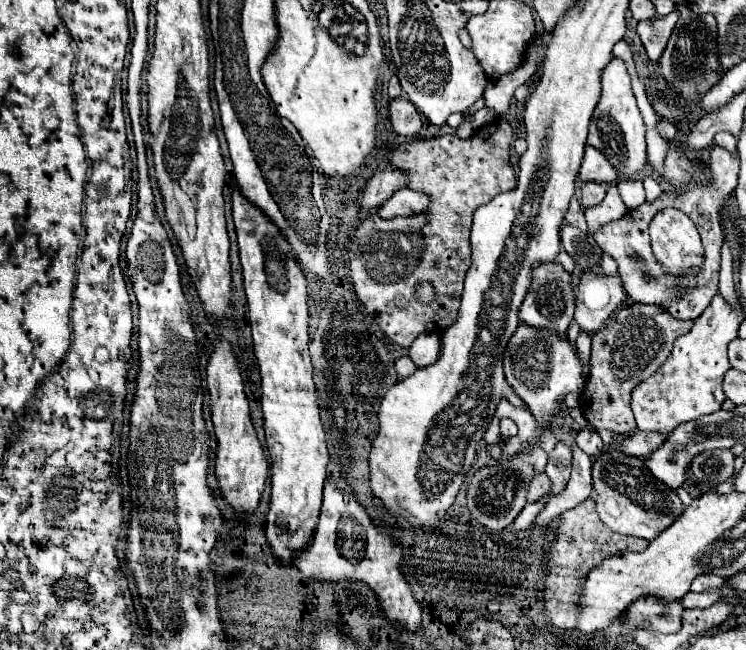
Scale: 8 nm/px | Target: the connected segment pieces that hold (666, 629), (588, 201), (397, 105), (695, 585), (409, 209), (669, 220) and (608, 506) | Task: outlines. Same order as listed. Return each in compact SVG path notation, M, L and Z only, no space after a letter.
M641 597L627 609L627 625L659 633L677 633L681 629L681 601L661 603L655 597Z
M585 183L583 191L581 191L581 205L587 207L595 207L603 201L605 197L605 185L601 183Z
M397 97L389 103L389 121L393 131L403 137L415 137L423 127L417 107L405 97Z
M701 575L701 577L694 579L691 584L691 591L695 591L695 593L717 591L717 589L721 589L723 583L725 583L723 578L717 577L717 575Z
M407 187L397 189L389 201L385 201L379 207L379 217L381 219L393 219L393 217L409 217L415 213L423 213L429 205L429 197L425 193L411 191Z
M663 209L657 213L649 225L651 233L651 247L655 253L655 259L663 265L665 273L673 275L697 275L703 265L703 245L699 239L699 233L695 229L695 223L677 209Z
M605 449L597 459L593 459L593 501L597 503L601 521L615 533L647 541L655 539L683 513L677 493L657 481L645 467L643 459L629 457L617 449Z

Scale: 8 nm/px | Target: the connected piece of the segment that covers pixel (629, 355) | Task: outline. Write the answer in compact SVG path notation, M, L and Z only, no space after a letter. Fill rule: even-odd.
M633 303L613 313L613 317L609 317L609 321L605 321L605 325L593 337L589 381L581 391L581 411L585 419L595 429L607 429L615 435L633 433L635 421L629 405L631 391L635 389L635 385L639 385L659 369L659 365L669 357L675 339L679 335L685 335L691 325L693 321L673 319L659 305ZM611 321L619 321L619 327L615 327L617 323L613 323L611 327Z

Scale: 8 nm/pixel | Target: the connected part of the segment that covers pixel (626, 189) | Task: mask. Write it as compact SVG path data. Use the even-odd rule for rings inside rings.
M619 181L617 187L619 187L619 195L629 211L633 211L633 209L637 209L637 205L645 203L645 189L643 189L641 181Z

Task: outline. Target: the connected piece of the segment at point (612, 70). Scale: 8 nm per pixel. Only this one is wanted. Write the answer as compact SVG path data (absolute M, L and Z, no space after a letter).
M611 59L611 63L603 71L603 95L591 117L587 143L599 149L611 161L611 165L617 169L617 175L621 179L631 179L639 175L647 165L645 123L635 103L635 95L631 91L627 67L621 59Z

